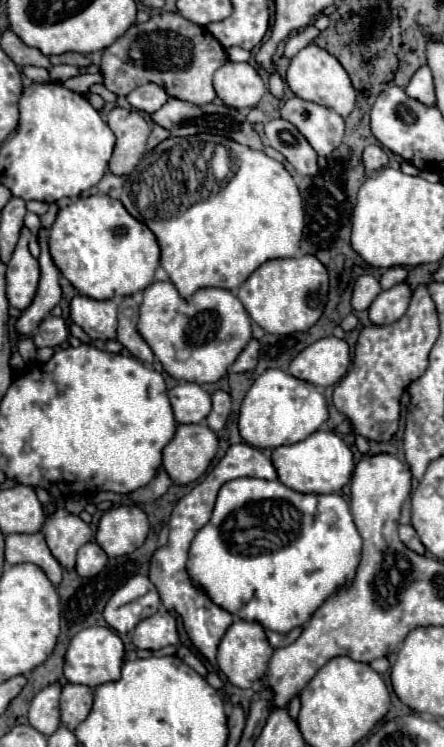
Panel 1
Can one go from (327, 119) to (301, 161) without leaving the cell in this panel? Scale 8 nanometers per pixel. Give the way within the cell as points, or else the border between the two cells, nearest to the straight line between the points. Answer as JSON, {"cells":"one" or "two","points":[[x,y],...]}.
{"cells":"two","points":[[281,117],[288,120],[305,136],[313,150],[317,152],[318,157]]}

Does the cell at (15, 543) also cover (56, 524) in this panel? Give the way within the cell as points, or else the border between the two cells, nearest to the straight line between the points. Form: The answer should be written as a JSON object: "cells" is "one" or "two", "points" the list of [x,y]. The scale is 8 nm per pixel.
{"cells":"two","points":[[42,531],[49,550],[64,571]]}

